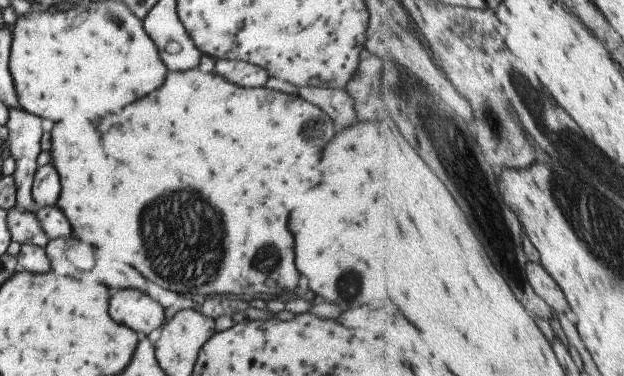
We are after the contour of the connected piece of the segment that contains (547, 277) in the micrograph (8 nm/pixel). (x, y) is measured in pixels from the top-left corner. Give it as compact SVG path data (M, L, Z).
M529 261L527 265L527 276L529 276L529 282L533 285L535 292L537 292L555 312L561 314L571 312L569 302L567 302L563 290L561 290L557 281L547 272L547 269L542 263Z

